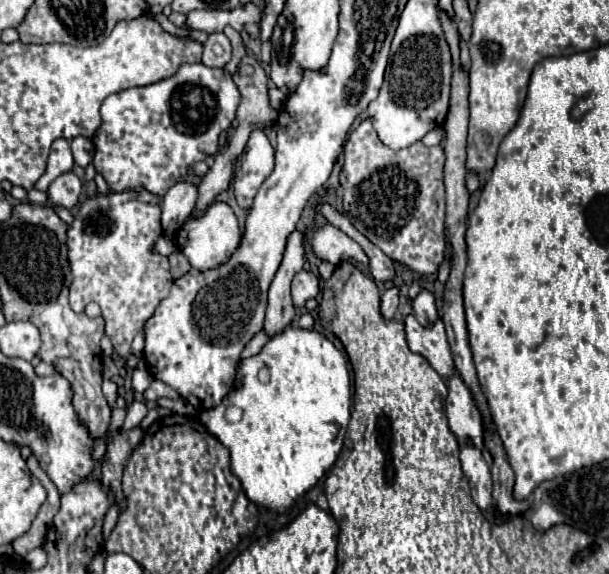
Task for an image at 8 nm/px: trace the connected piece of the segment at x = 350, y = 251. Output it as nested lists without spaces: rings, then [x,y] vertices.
[[[321,225],[315,227],[311,231],[311,239],[309,239],[311,251],[315,253],[315,257],[329,261],[333,265],[341,263],[341,261],[357,261],[357,263],[367,263],[367,255],[363,253],[363,249],[349,239],[343,231],[339,231],[333,225]]]

